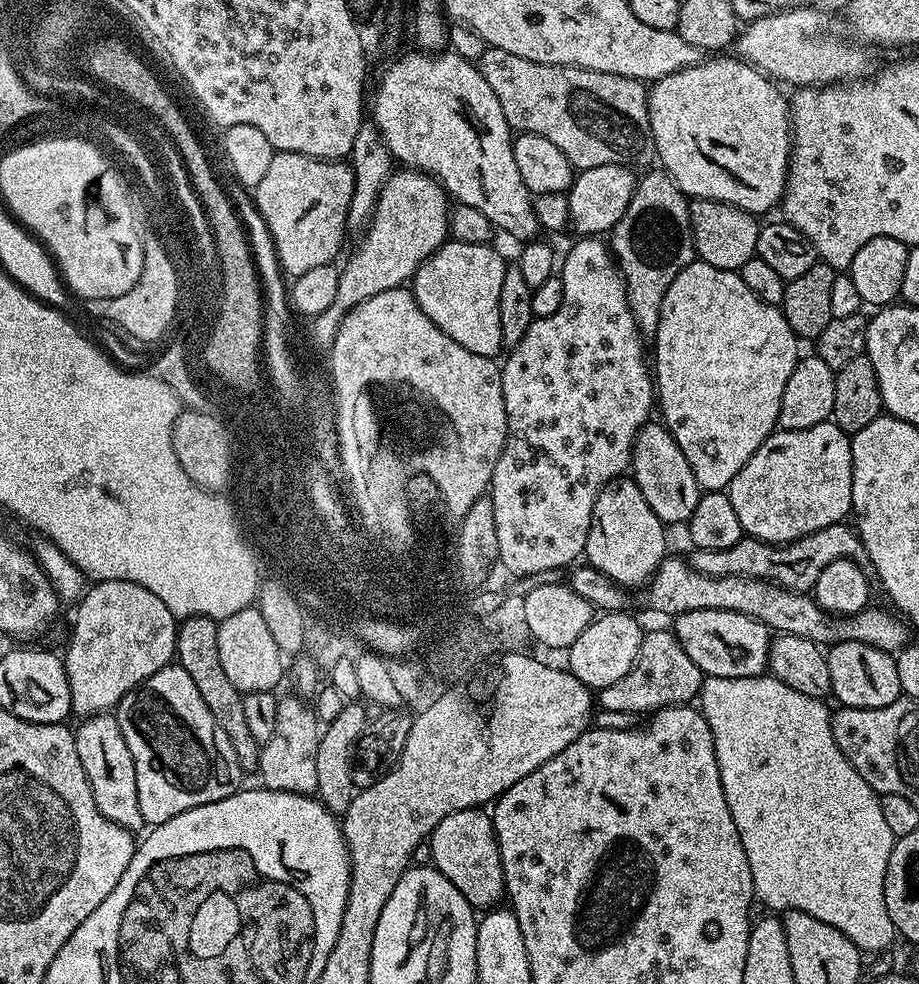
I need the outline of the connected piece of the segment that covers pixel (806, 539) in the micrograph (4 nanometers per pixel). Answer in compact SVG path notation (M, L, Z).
M848 522L822 526L822 530L814 530L814 534L806 534L789 544L767 544L745 535L734 546L724 550L695 549L692 554L692 568L707 576L745 576L803 593L815 589L818 574L822 574L830 562L852 560L861 566L868 564L868 555L860 540L860 533Z

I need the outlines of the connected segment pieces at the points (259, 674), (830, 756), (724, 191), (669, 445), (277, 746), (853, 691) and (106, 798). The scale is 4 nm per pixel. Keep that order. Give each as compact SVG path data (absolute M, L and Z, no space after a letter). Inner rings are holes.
M256 606L238 610L236 614L230 614L230 618L219 621L218 659L222 661L222 670L226 670L226 678L230 678L242 694L273 691L277 687L275 684L286 676L285 657Z
M771 674L750 678L704 676L698 695L699 710L710 726L710 734L714 734L714 750L722 778L722 790L726 794L726 806L730 806L730 818L734 818L734 826L738 826L738 838L742 838L742 850L746 850L746 862L750 862L753 897L768 907L765 909L775 910L780 914L790 908L802 910L802 914L810 914L810 918L818 918L818 922L826 922L826 926L842 930L842 934L846 934L846 938L850 938L850 942L854 942L854 946L859 948L861 953L879 954L892 948L898 936L894 922L890 922L890 914L886 914L884 897L886 866L890 862L894 838L882 815L881 793L874 791L866 778L862 778L862 774L858 774L858 770L850 766L846 754L838 750L838 742L834 742L832 712L826 705L824 700L810 698L810 694L798 694L798 690L790 690L786 682Z
M716 54L711 58L705 58L700 63L678 70L674 74L666 74L666 78L655 81L648 88L648 113L650 114L650 130L652 141L656 144L656 155L658 164L663 171L671 176L684 195L692 200L713 200L729 204L735 208L741 208L743 212L761 214L768 212L772 207L779 205L784 198L784 187L788 181L788 160L792 157L792 130L790 127L790 104L779 92L777 85L769 77L765 76L758 68L751 64L745 64L743 60L735 55Z
M650 420L636 433L630 474L654 514L658 515L665 525L687 523L700 500L702 490L681 447L674 442L673 436L663 423Z
M293 694L277 699L278 722L274 735L260 749L259 783L270 790L282 790L310 796L318 786L318 742L322 731L316 713Z
M838 642L827 649L828 665L830 666L830 686L832 696L837 705L845 708L881 708L890 706L901 699L902 693L898 682L898 666L893 653L883 652L874 646L866 646L866 642Z
M111 711L99 712L97 716L86 716L75 725L78 758L82 758L82 770L86 770L86 778L90 782L90 790L94 794L94 806L110 822L122 826L133 834L145 827L142 810L138 806L138 778L134 774L134 758L130 754L130 746L126 746L126 738L122 738L122 730L118 726L115 715Z

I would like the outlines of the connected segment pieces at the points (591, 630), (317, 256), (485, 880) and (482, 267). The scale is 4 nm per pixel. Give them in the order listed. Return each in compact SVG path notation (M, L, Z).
M625 610L597 615L586 626L586 630L582 630L578 638L574 638L574 642L566 650L566 668L574 678L578 678L578 682L590 689L599 690L613 685L630 672L646 633L644 628L640 629L639 622L630 612Z
M293 152L273 155L262 182L254 190L254 201L273 236L285 277L301 276L306 270L337 259L348 228L348 207L353 194L354 174L347 163L316 160Z
M483 807L458 810L433 830L426 848L432 851L431 867L437 868L442 875L472 904L473 909L487 910L499 905L505 899L502 858L498 854L496 831L492 817Z
M449 239L433 256L422 262L410 281L410 290L418 306L422 306L422 314L426 314L438 330L454 338L458 346L466 346L466 350L479 356L496 358L504 348L498 310L506 260L492 247L491 243L475 244Z

